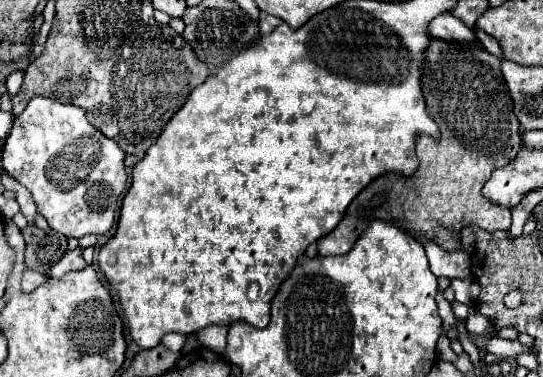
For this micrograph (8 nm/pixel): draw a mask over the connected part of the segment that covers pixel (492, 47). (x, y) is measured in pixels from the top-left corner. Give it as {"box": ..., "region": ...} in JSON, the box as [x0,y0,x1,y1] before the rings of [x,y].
{"box":[475,28,503,58],"region":[[[475,28],[475,34],[477,34],[477,38],[483,42],[483,48],[485,48],[489,54],[493,54],[493,56],[497,56],[497,58],[503,58],[503,50],[501,50],[501,46],[497,44],[497,40],[491,40],[489,34],[485,34],[485,32],[479,30],[479,28]]]}

